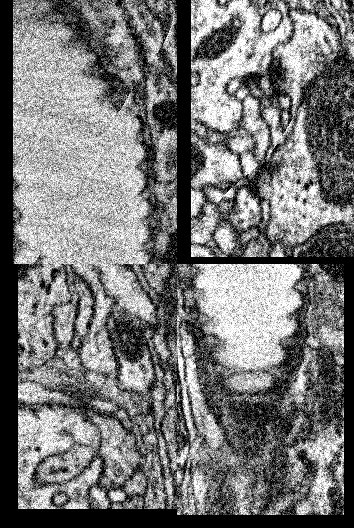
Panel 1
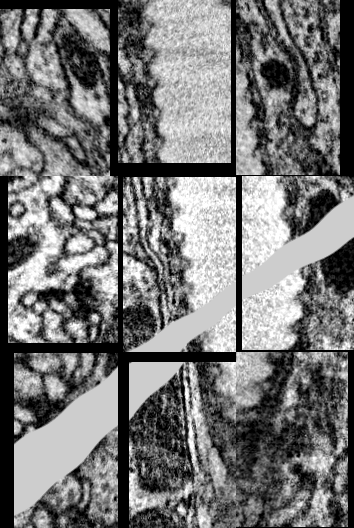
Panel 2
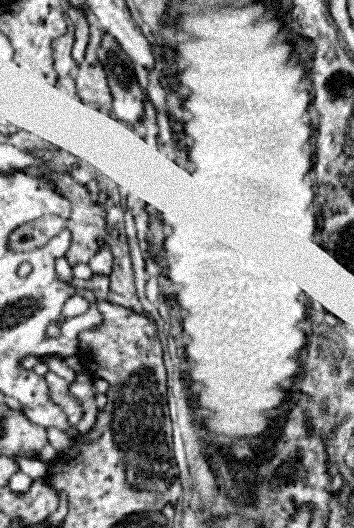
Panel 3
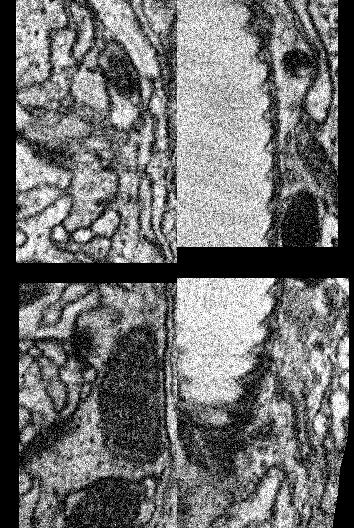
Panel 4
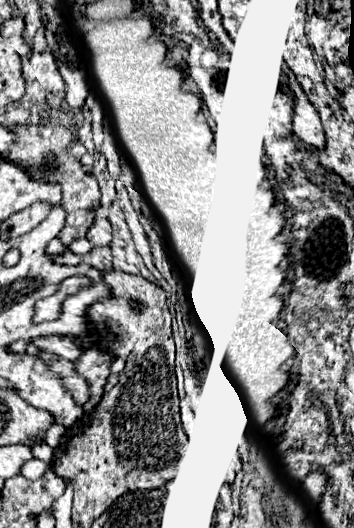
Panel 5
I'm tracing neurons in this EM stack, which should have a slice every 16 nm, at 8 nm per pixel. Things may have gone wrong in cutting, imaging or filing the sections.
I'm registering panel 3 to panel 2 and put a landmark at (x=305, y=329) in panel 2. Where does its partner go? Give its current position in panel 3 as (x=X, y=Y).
(x=303, y=359)

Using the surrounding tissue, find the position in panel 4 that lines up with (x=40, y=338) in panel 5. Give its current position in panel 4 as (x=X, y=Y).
(x=42, y=342)

